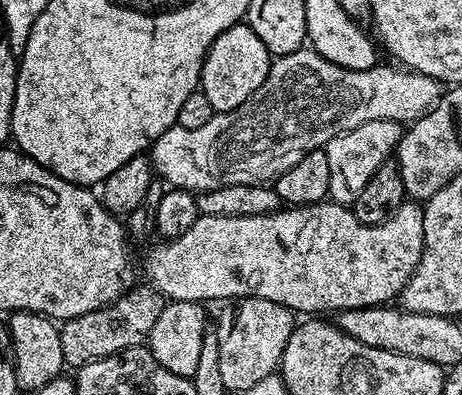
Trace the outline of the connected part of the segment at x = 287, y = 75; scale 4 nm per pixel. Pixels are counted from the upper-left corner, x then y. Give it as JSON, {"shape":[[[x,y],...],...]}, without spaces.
{"shape":[[[302,46],[297,52],[276,57],[270,63],[263,86],[259,86],[259,90],[255,90],[255,94],[251,94],[251,98],[247,98],[243,106],[214,113],[209,122],[198,130],[187,130],[179,125],[166,130],[149,150],[150,164],[164,183],[172,188],[187,189],[194,194],[227,185],[268,185],[287,170],[291,170],[291,166],[295,166],[295,162],[299,162],[303,154],[324,149],[331,134],[338,136],[340,132],[349,130],[349,126],[363,126],[363,122],[371,122],[371,118],[412,122],[424,116],[426,112],[423,104],[413,104],[409,98],[409,84],[399,82],[401,71],[397,66],[376,66],[369,70],[353,70],[353,74],[349,74],[346,68],[337,70],[337,65],[333,65],[327,58]]]}

